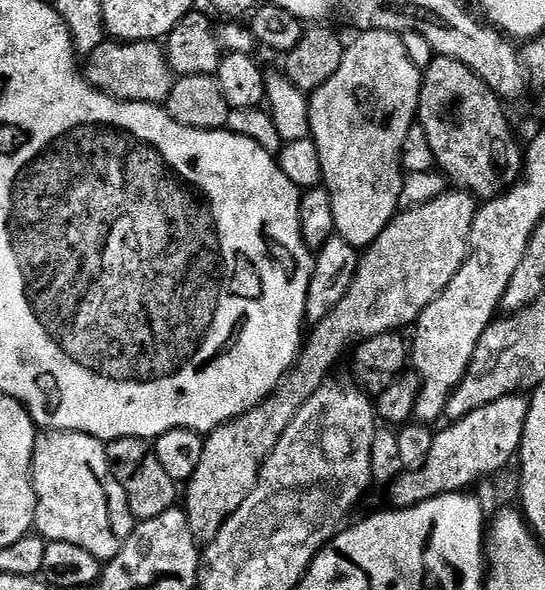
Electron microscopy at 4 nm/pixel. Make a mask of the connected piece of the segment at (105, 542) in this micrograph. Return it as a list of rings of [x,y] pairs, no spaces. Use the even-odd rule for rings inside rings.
[[[47,430],[37,435],[34,444],[34,459],[30,469],[30,478],[34,481],[34,494],[38,503],[34,509],[34,526],[37,533],[47,542],[76,544],[84,552],[92,552],[98,561],[105,564],[118,555],[120,548],[134,530],[136,519],[128,508],[124,488],[111,472],[106,455],[107,443],[91,434],[81,434],[75,430]]]

